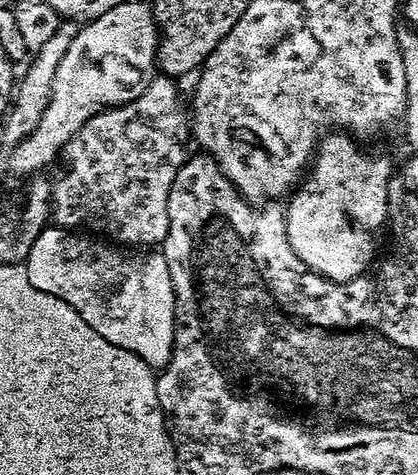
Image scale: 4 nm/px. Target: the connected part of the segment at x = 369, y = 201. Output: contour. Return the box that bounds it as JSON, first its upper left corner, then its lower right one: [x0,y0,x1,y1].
[284,132,392,281]

